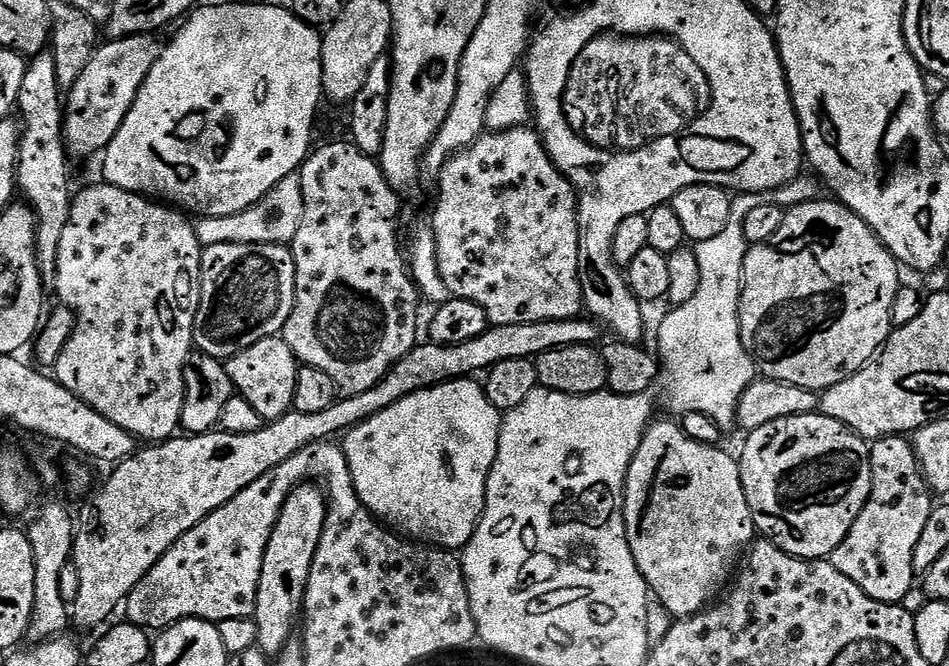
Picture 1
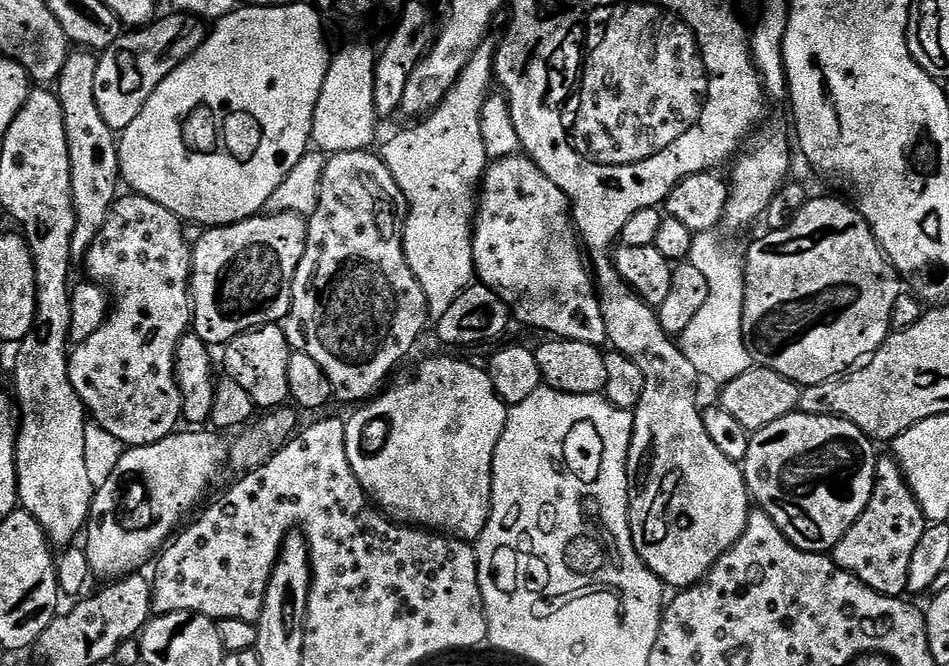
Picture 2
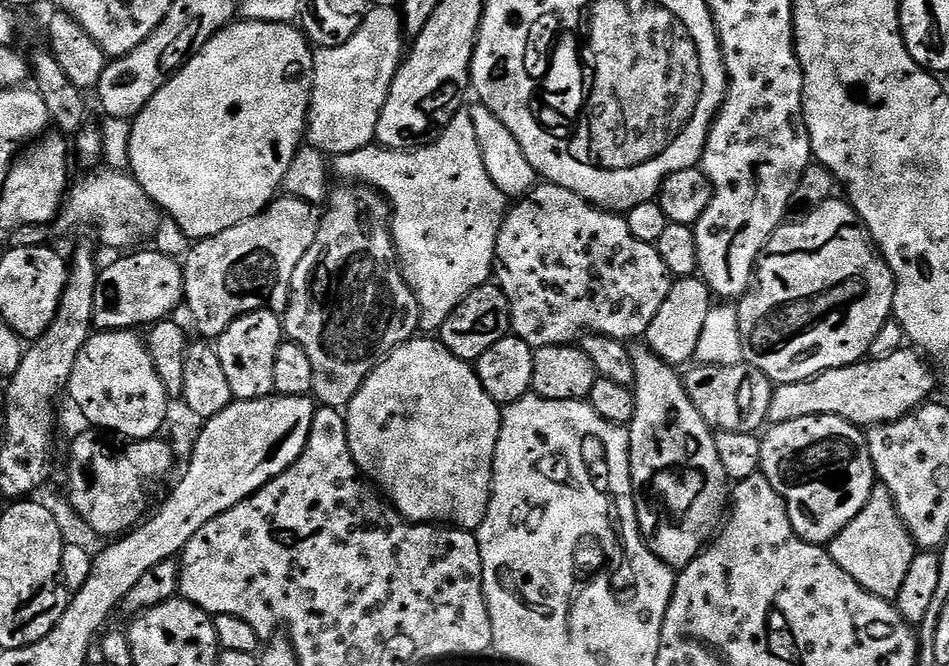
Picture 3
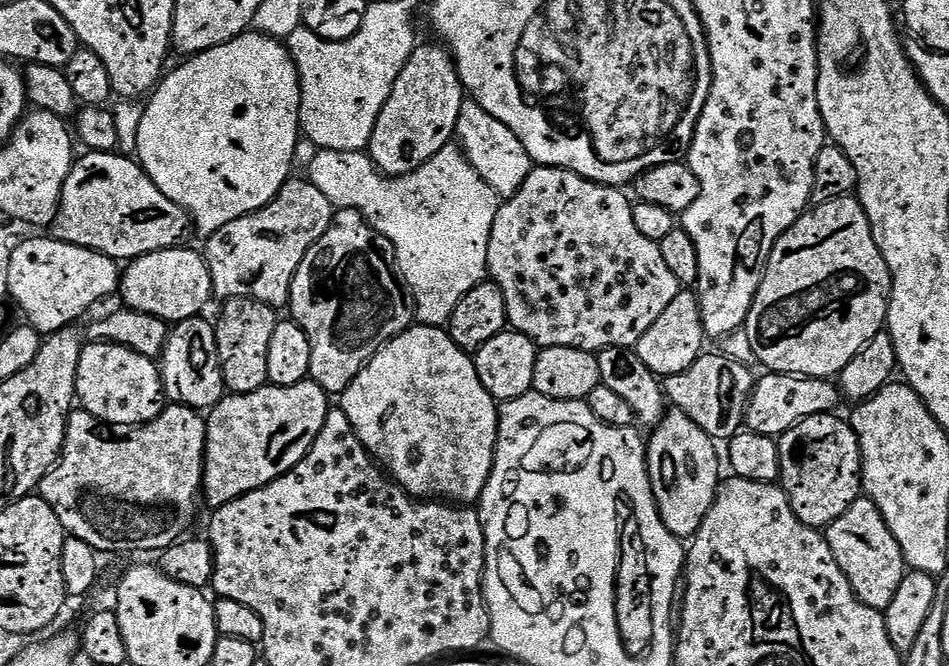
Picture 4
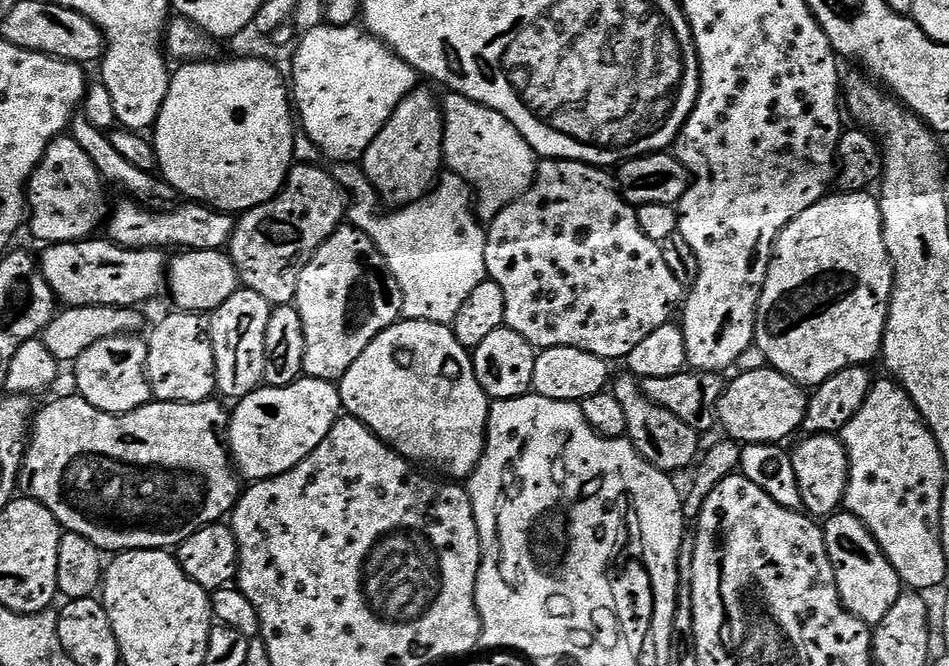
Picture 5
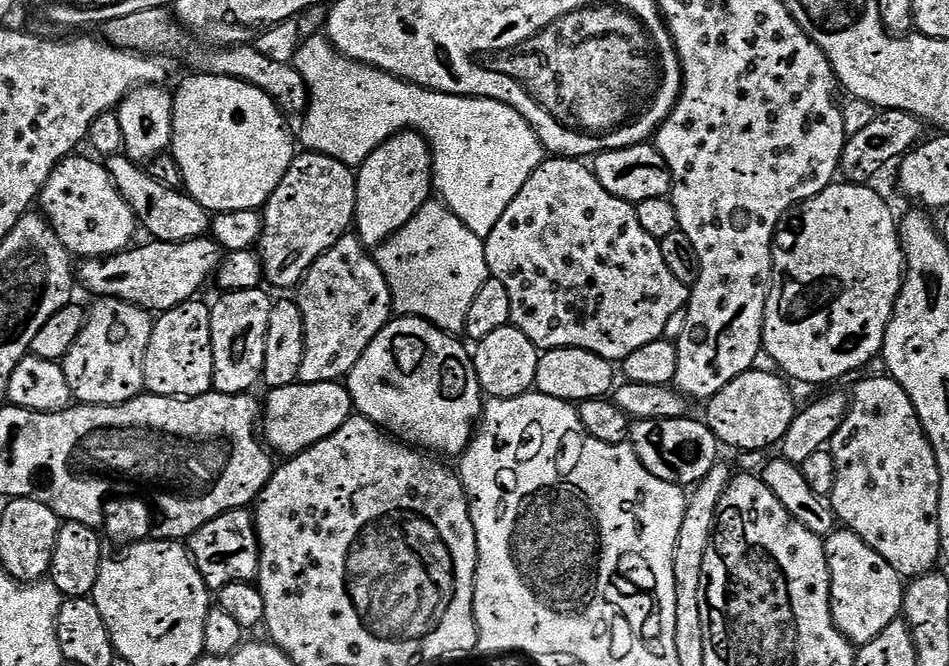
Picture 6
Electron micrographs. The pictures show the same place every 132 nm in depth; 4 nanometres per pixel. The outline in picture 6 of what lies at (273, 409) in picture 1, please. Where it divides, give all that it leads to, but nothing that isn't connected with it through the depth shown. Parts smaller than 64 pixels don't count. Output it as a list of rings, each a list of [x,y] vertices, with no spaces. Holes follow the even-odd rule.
[[[263,287],[237,292],[224,292],[212,310],[212,349],[214,350],[213,389],[222,394],[242,396],[261,383],[266,358],[266,334],[270,326],[273,297],[264,293]]]

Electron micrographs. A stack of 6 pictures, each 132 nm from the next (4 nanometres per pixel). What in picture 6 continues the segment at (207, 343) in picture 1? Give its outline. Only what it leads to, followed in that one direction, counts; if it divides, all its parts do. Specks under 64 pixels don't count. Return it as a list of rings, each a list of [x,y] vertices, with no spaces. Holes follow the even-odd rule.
[[[304,150],[293,158],[290,170],[286,170],[282,182],[278,182],[274,194],[270,194],[262,209],[263,228],[258,241],[258,255],[267,283],[276,288],[295,289],[310,266],[314,266],[314,262],[326,254],[338,238],[349,235],[356,218],[356,178],[357,173],[349,165],[321,152]]]

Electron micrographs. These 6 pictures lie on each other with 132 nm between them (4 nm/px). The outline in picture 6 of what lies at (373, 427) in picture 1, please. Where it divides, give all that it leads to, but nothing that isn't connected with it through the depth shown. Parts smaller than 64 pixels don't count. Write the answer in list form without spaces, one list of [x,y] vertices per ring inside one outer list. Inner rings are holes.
[[[402,316],[389,320],[388,325],[386,325],[386,327],[374,338],[374,342],[370,342],[370,346],[366,346],[362,358],[358,358],[358,362],[353,366],[351,372],[349,372],[346,377],[346,387],[352,399],[353,409],[355,409],[359,415],[365,416],[370,422],[374,422],[380,428],[383,428],[389,436],[409,446],[427,450],[432,454],[439,454],[441,457],[459,457],[468,449],[468,444],[472,441],[474,435],[474,429],[477,427],[478,421],[482,415],[482,393],[476,368],[472,364],[473,353],[469,351],[469,349],[467,352],[456,340],[459,339],[457,339],[455,335],[446,333],[440,328],[437,328],[431,320],[423,320],[417,316]]]

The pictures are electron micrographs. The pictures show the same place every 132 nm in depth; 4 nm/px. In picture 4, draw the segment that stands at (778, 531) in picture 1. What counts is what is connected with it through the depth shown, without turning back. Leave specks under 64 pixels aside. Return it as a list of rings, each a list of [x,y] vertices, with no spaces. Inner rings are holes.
[[[839,415],[811,416],[798,422],[779,437],[780,446],[780,479],[779,483],[788,496],[794,514],[802,523],[817,530],[827,529],[834,523],[855,500],[861,499],[860,483],[860,447],[851,423],[847,419],[839,420]]]

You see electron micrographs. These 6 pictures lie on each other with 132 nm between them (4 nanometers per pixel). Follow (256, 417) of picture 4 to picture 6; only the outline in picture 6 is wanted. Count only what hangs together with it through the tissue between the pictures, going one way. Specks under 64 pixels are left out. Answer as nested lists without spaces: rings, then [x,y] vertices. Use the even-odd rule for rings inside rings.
[[[318,382],[273,388],[262,404],[262,436],[267,447],[281,457],[291,458],[310,446],[322,442],[338,430],[353,415],[352,399],[347,387],[340,382]]]

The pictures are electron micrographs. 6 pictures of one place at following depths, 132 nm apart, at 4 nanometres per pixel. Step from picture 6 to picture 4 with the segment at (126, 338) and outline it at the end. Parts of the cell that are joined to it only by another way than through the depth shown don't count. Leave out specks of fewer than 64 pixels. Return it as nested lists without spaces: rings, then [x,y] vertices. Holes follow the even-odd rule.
[[[88,342],[80,349],[78,378],[76,379],[76,399],[79,407],[92,415],[95,420],[109,426],[113,424],[149,424],[166,407],[164,384],[160,381],[157,361],[150,356],[143,356],[121,344]]]

